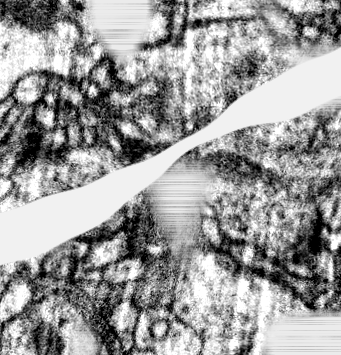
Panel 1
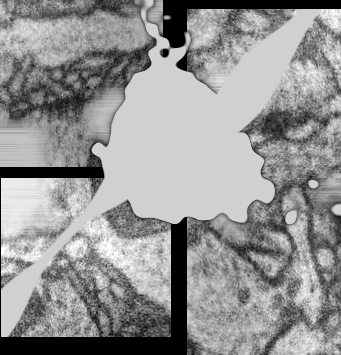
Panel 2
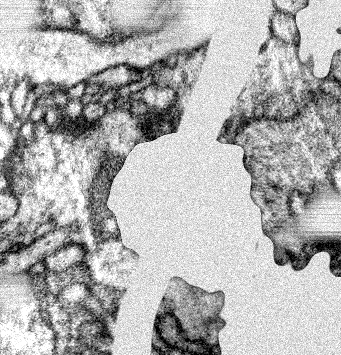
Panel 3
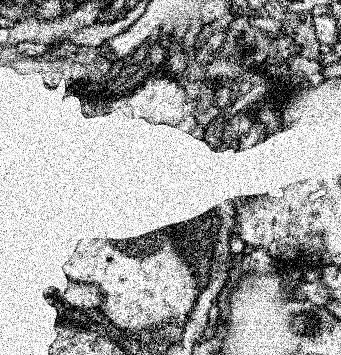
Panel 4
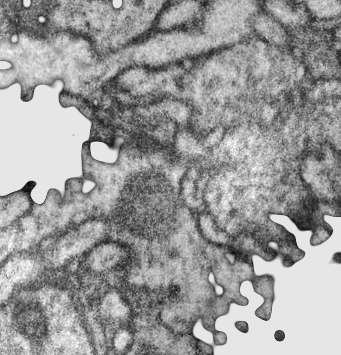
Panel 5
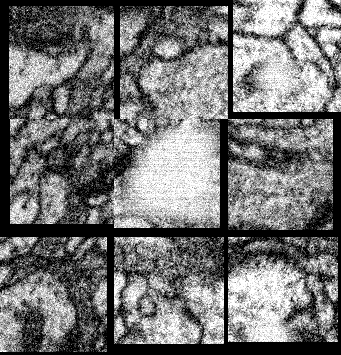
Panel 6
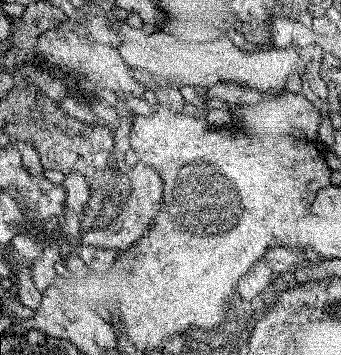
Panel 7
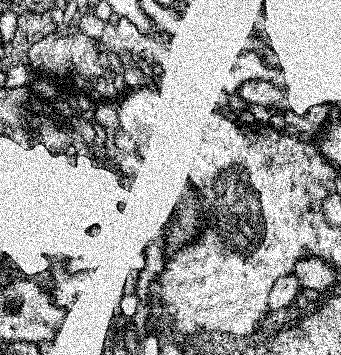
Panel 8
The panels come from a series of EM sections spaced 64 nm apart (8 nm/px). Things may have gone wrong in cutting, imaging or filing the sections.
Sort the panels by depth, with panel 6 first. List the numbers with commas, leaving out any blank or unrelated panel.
6, 1, 5, 3, 2, 7, 8, 4

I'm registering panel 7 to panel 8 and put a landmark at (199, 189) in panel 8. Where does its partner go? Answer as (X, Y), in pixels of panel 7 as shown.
(165, 181)

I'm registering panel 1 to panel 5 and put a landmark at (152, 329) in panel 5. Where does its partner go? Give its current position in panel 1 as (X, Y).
(155, 337)

